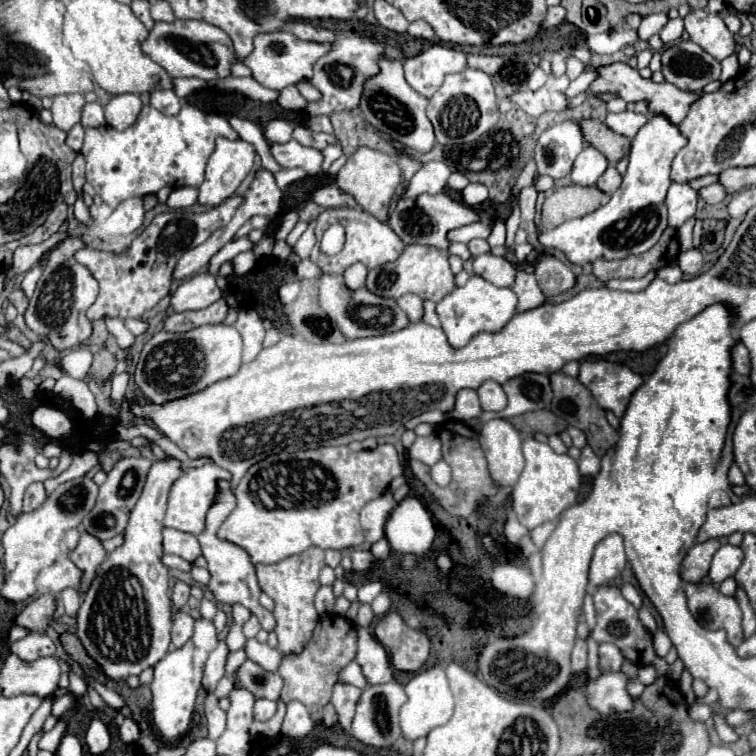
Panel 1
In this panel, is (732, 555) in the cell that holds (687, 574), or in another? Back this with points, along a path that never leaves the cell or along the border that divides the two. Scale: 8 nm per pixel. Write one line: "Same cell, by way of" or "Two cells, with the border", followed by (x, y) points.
Two cells, with the border (708, 580), (708, 572), (710, 571), (712, 558), (714, 557), (714, 554), (716, 554), (716, 552), (721, 548), (722, 542)

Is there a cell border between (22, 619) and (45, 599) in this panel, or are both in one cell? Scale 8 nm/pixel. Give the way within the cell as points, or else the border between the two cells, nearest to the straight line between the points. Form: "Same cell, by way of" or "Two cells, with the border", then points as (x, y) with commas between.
Same cell, by way of (32, 609)

